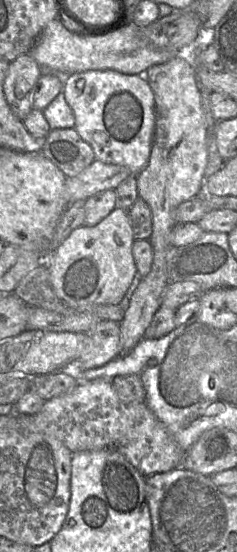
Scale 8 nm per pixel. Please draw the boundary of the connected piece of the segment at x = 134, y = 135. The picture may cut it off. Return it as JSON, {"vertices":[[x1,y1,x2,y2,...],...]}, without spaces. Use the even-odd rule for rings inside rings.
{"vertices":[[89,70,69,75,63,90,75,117,74,129,93,149,98,161,127,167,137,175,148,163,156,124,154,93,144,75,113,70]]}

